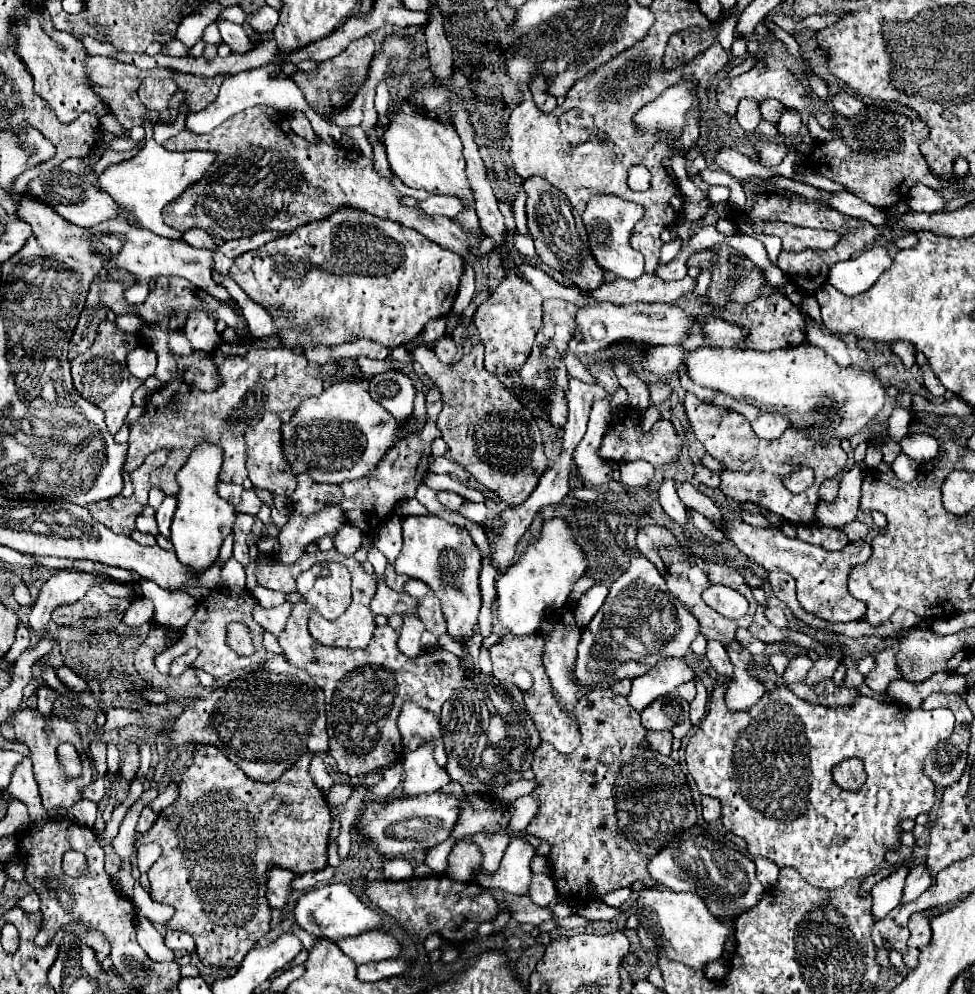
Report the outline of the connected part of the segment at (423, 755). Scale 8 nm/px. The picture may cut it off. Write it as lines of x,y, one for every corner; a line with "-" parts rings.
429,741
405,757
403,795
433,793
451,781
447,771
443,771
443,767
439,767
437,761
433,759
433,749
435,749
435,741

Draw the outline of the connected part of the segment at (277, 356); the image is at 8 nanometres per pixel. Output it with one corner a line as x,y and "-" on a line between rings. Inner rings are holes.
223,343
223,345
219,345
213,351
213,363
215,363
217,373
219,373
219,387
215,391
211,391
211,393
199,391
197,387
185,385
183,381
175,381
177,387
173,387
173,383
169,383
169,385
165,385
163,395
161,395
161,389
159,389
147,399
145,413
131,425
125,469
131,473
131,471
135,471
141,465
141,461
149,453
159,451
159,449
169,449
167,463
161,469
151,473
151,485
153,487
161,487
169,495
175,495
179,491
179,483
177,483
175,475
185,465
185,461
191,455
191,451
197,445
201,445
201,443
213,443
213,445
223,449
223,465
221,465
219,479
225,481
225,483
243,485
243,481
247,479
247,467
245,467
247,449
245,449
245,437
243,437
245,429
249,425
259,423
263,413
281,413
281,411
287,411
287,409
297,409
301,401
305,401
305,399
309,399
313,395
319,395
323,391
323,379
311,377
307,373
307,359
303,355
297,357
292,350
285,347
261,348
257,347
255,343
253,345
229,345
229,343
-
267,365
275,365
277,367
277,375
271,381
265,381
265,379
259,377
259,371
263,367
267,367

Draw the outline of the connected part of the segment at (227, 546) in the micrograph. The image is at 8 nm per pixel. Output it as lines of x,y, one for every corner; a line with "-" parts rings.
231,533
228,535
221,546
219,557
217,561
219,561
221,567
233,556
233,544
234,544
234,537

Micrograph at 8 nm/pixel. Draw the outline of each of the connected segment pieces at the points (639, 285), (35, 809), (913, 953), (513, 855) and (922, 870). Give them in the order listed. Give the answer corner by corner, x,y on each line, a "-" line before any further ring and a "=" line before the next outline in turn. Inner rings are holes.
643,275
641,279
629,283
625,279
615,279
615,281
605,281
601,283
601,287
597,287
591,293
585,293
589,297
593,297
597,303
613,303
613,305
631,305
631,303
675,303
681,295
691,293
697,285
697,279
691,279
689,275
681,281
673,281
667,283
663,279
659,279
657,275
=
23,759
11,773
11,783
1,789
1,797
5,803
21,801
27,805
29,809
29,817
31,823
35,827
43,827
49,819
49,815
45,813
45,809
41,807
41,799
39,799
39,787
37,781
33,777
33,767
31,767
31,759
=
927,911
913,913
909,919
911,937
907,941
907,949
903,951
903,961
909,971
917,965
917,955
921,953
921,947
925,947
925,943
929,943
929,939
931,939
929,923
931,923
931,915
=
511,841
499,869
495,873
477,871
473,879
485,889
503,889
511,895
527,895
533,877
529,863
535,855
536,848
527,841
=
925,865
913,867
911,873
907,875
901,903
911,903
913,899
917,899
929,887
931,887
931,873
929,873
929,869

